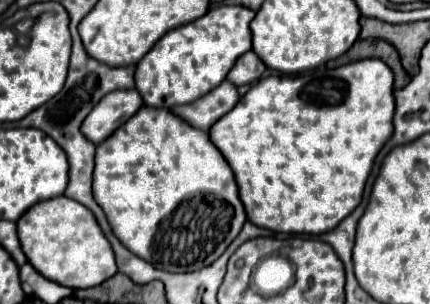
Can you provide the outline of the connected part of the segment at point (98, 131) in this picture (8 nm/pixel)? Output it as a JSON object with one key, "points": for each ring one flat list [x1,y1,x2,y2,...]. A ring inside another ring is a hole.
{"points":[[114,90,114,92,110,92,108,96,104,96,104,100,100,100,100,104,96,104,96,108,82,122,84,136,90,142,100,144,120,124,124,124,124,120,134,116,134,112,142,104,144,102,136,90]]}

